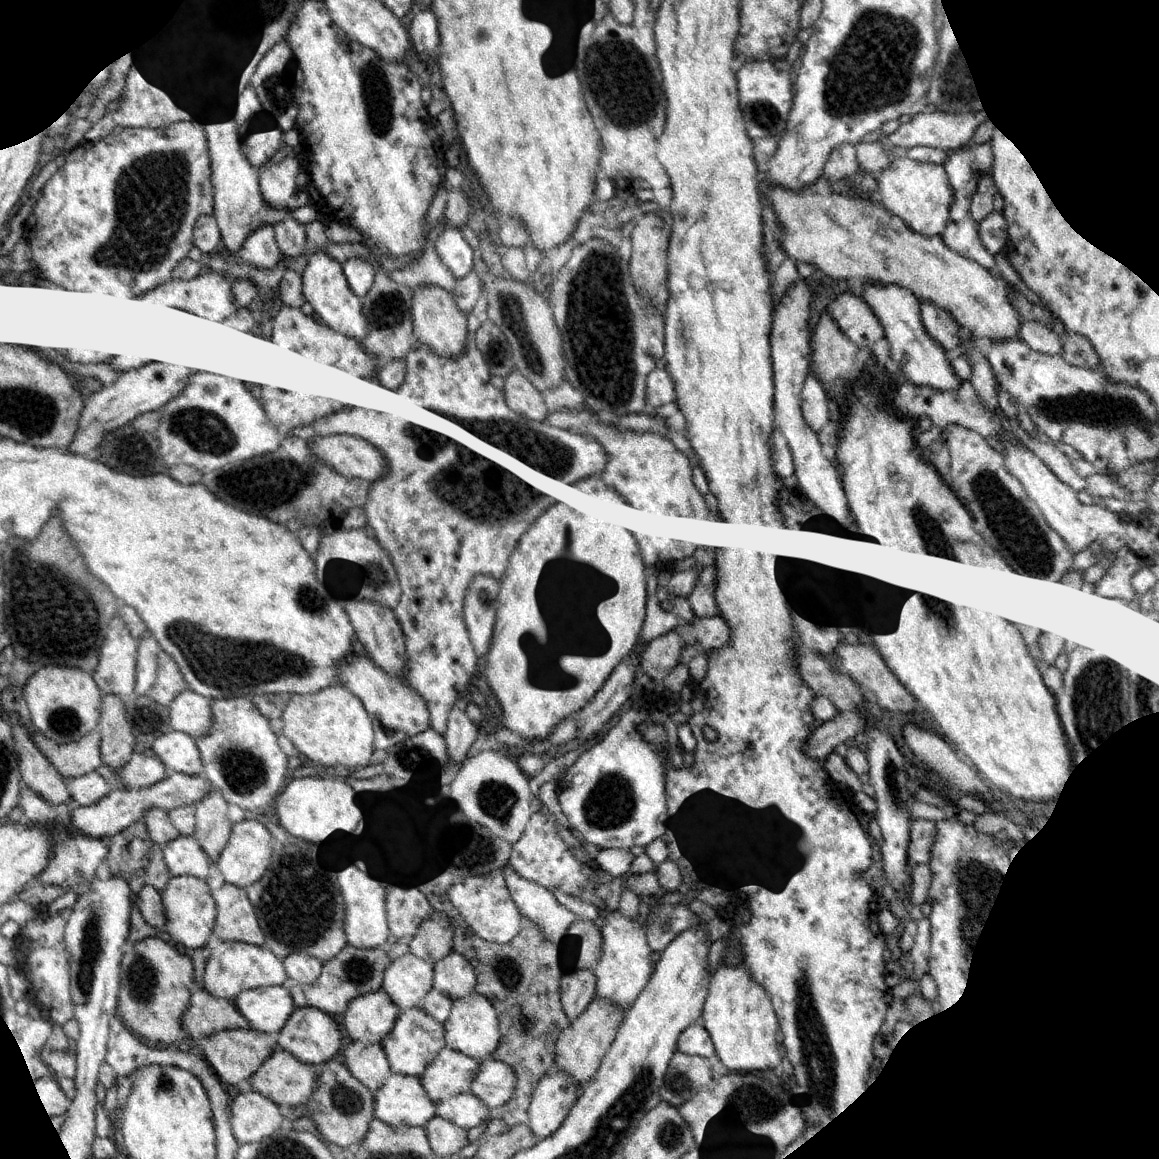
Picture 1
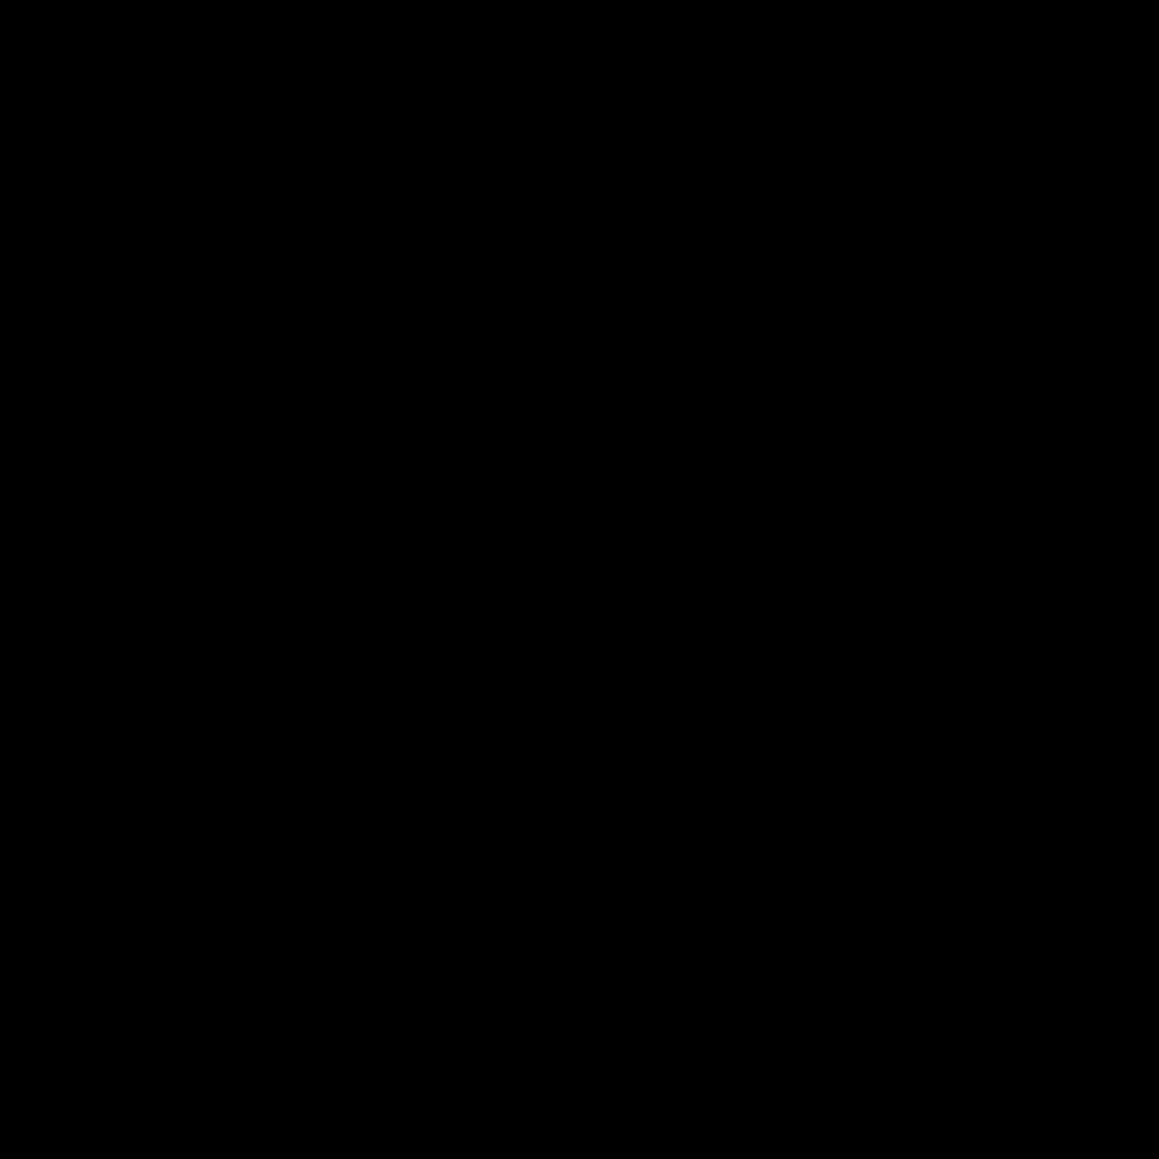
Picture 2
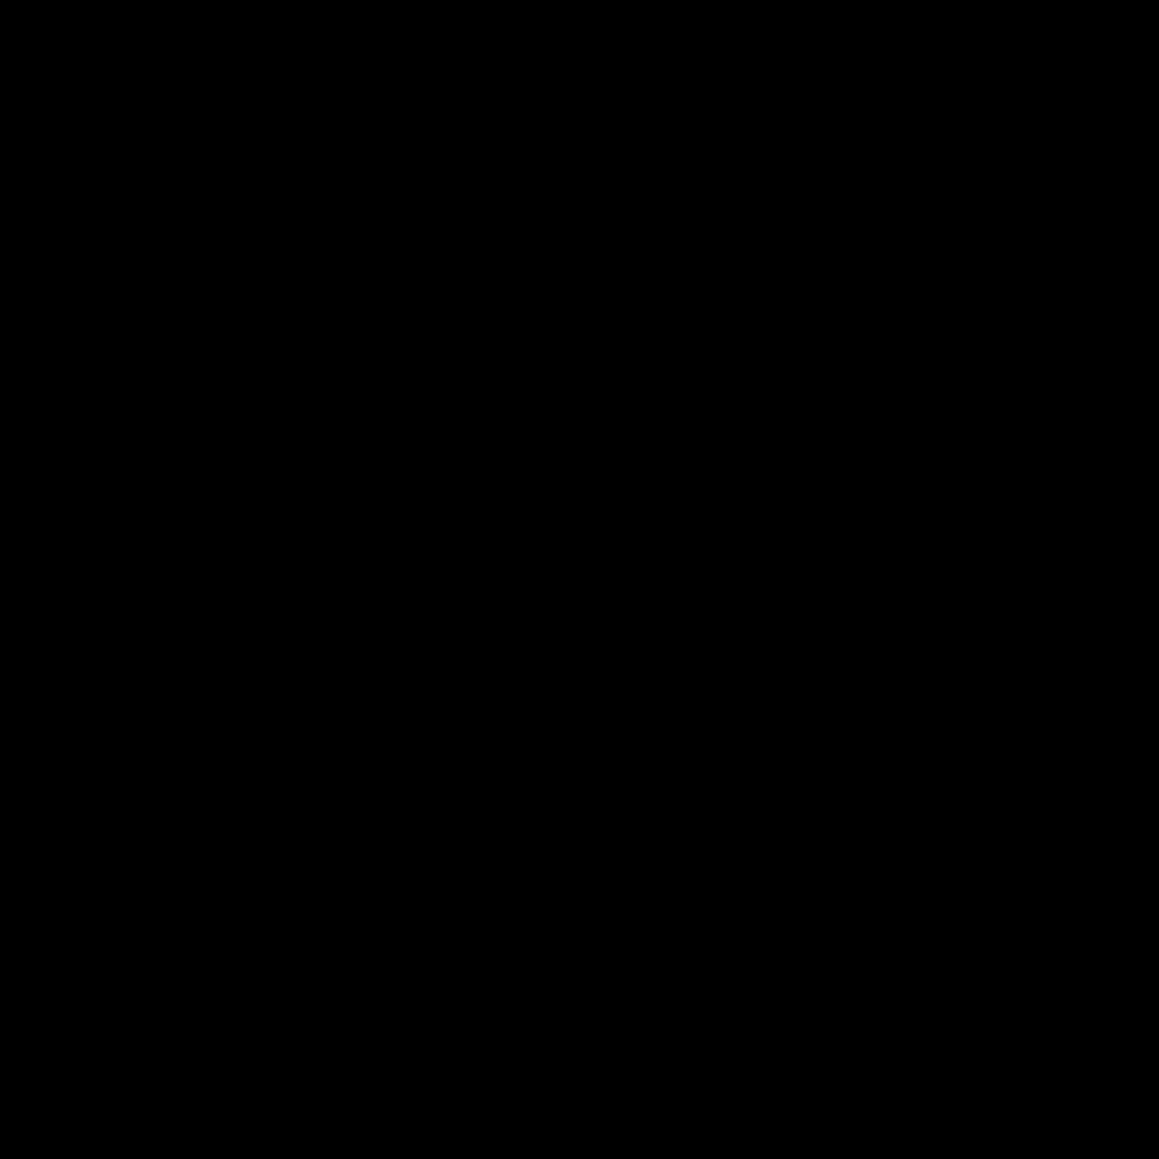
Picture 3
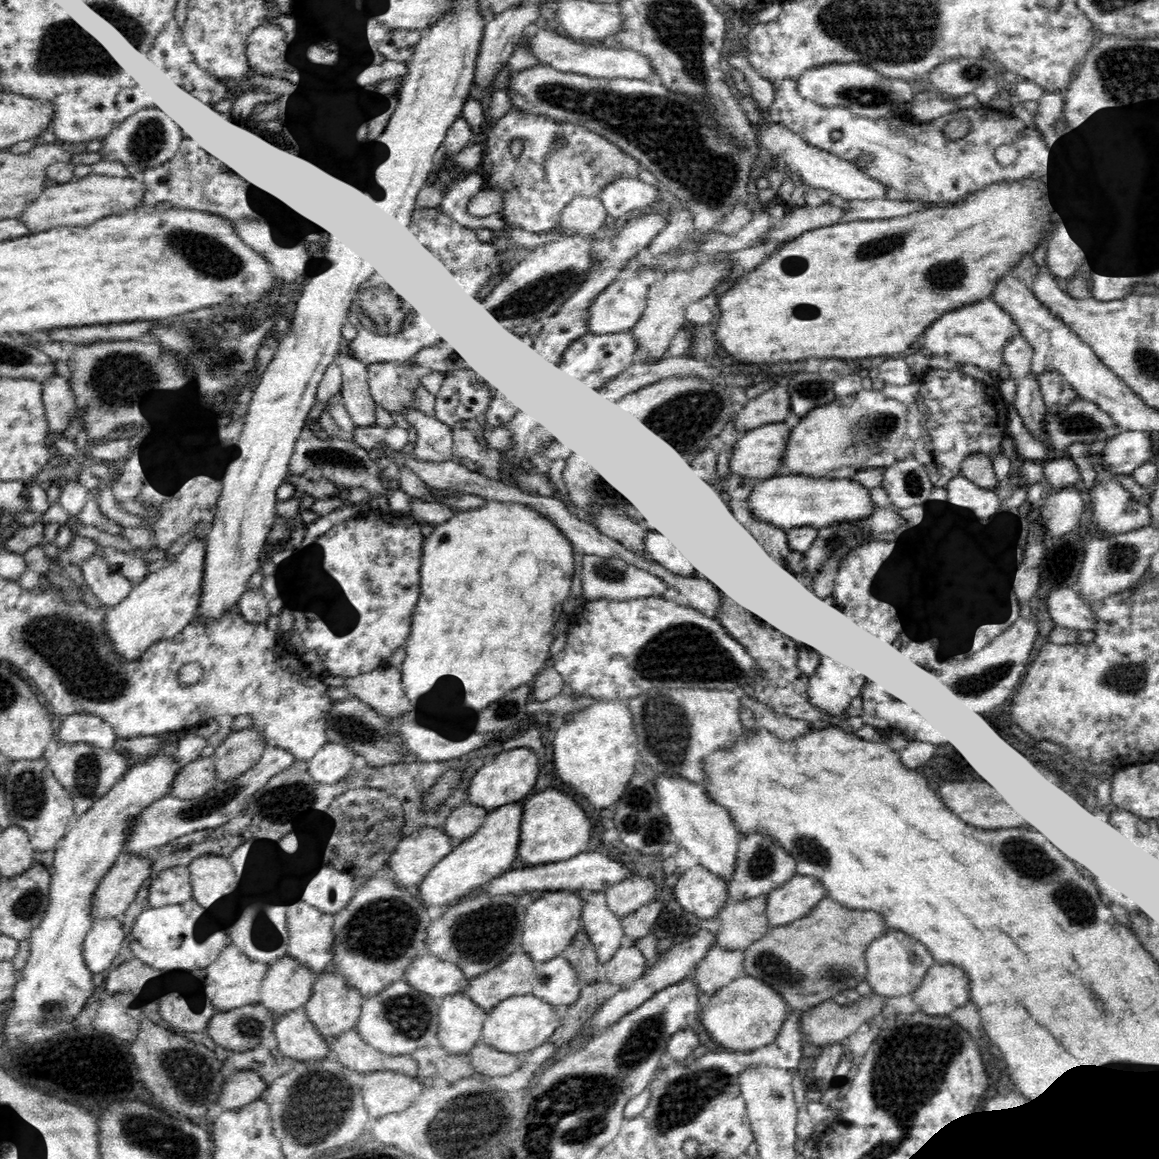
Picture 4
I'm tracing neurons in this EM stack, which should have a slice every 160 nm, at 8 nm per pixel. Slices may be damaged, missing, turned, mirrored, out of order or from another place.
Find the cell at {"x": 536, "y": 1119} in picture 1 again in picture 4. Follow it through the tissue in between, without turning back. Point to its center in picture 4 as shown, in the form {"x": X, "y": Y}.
{"x": 103, "y": 940}

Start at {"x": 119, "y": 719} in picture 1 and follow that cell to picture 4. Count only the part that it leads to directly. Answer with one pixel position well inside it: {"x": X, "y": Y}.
{"x": 740, "y": 925}

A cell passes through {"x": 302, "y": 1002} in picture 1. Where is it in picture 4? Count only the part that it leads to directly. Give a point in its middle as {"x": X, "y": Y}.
{"x": 378, "y": 935}

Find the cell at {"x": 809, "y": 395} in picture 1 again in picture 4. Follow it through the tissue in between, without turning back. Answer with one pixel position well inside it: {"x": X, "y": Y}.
{"x": 584, "y": 216}

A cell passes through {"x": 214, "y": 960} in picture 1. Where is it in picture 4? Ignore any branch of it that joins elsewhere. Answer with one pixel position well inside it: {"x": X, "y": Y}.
{"x": 460, "y": 1024}

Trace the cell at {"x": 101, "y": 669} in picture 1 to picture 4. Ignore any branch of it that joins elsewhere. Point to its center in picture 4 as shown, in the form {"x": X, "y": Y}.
{"x": 798, "y": 896}

